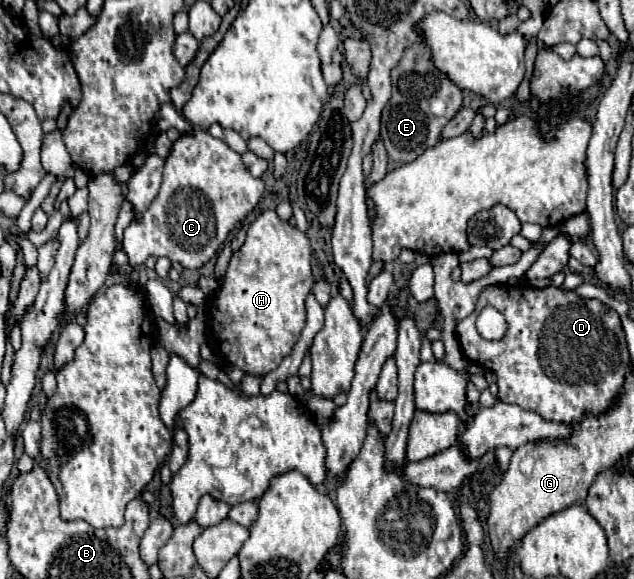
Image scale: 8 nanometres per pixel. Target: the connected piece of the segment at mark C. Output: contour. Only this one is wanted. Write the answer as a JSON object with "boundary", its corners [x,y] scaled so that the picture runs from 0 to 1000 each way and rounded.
{"boundary":[[[303,221],[271,249],[271,259],[259,287],[256,325],[243,342],[243,349],[237,352],[237,359],[224,370],[221,383],[208,383],[196,397],[192,432],[202,442],[205,463],[227,456],[233,442],[265,442],[271,453],[284,453],[290,463],[300,466],[315,463],[341,439],[341,432],[356,415],[356,408],[407,356],[416,332],[420,325],[413,307],[401,307],[388,294],[375,263],[369,263],[350,242],[334,238],[328,228],[315,221]]]}

